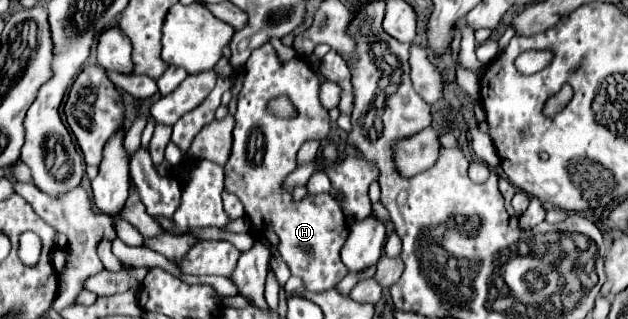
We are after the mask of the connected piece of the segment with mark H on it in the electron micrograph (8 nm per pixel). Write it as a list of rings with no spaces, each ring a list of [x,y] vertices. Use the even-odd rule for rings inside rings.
[[[265,43],[247,61],[247,73],[243,91],[239,95],[235,113],[235,143],[225,163],[225,191],[237,195],[245,207],[245,217],[249,221],[249,235],[261,237],[265,229],[273,229],[279,237],[277,251],[287,263],[291,275],[303,279],[307,291],[327,291],[335,287],[347,269],[341,263],[339,251],[349,235],[347,223],[343,223],[343,213],[337,199],[331,193],[307,195],[295,201],[283,187],[289,173],[297,167],[297,151],[307,139],[323,139],[329,133],[328,110],[319,99],[321,81],[311,65],[293,57],[281,63],[275,49]],[[285,93],[297,109],[293,119],[277,119],[265,111],[267,101]]]

